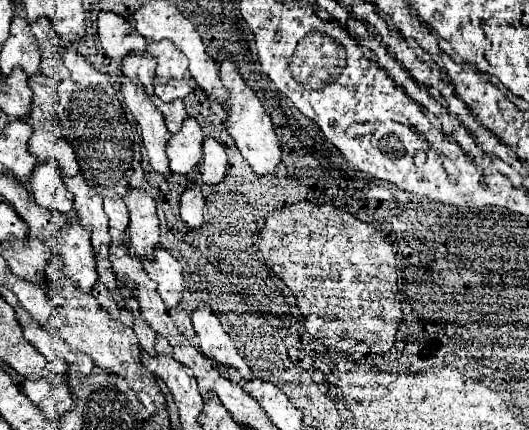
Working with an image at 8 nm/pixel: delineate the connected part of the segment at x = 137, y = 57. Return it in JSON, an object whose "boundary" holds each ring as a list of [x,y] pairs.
{"boundary":[[[130,52],[122,60],[122,72],[132,80],[140,80],[144,84],[144,90],[148,96],[154,90],[154,86],[152,86],[152,80],[156,78],[154,68],[156,68],[156,60],[150,52]]]}

